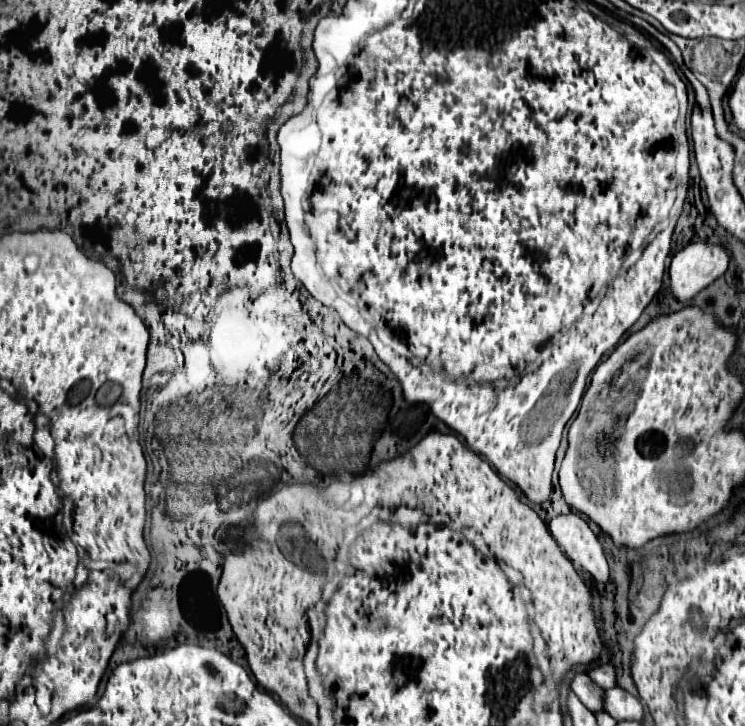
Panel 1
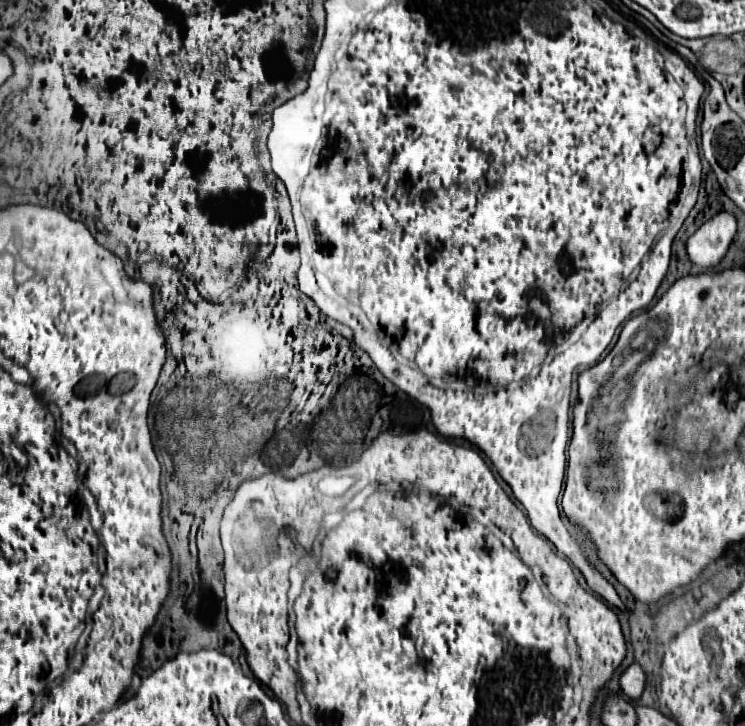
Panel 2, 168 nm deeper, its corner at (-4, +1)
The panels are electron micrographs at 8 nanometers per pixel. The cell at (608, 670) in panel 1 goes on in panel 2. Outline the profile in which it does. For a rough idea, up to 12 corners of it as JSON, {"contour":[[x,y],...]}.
{"contour":[[631,664],[619,676],[629,698],[639,698],[645,688],[641,666]]}

